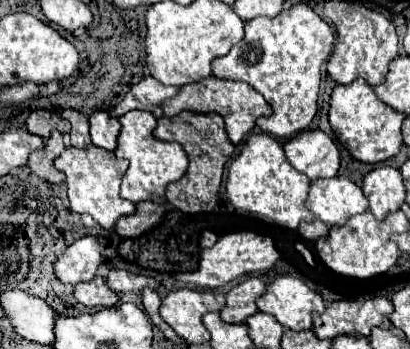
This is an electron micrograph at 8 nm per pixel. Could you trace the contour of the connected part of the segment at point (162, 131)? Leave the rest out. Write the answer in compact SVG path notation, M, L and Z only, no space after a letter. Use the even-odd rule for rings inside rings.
M179 113L175 117L159 117L153 135L161 141L177 141L189 157L187 173L167 187L167 201L183 213L209 213L219 201L219 187L223 179L223 167L235 151L235 145L225 133L223 119L217 113Z

